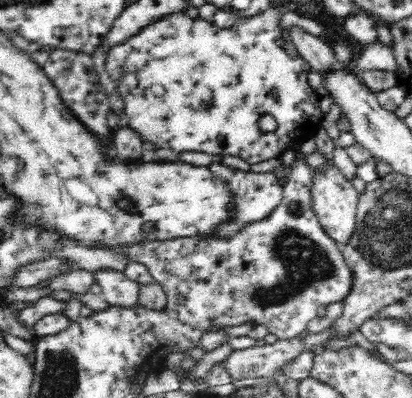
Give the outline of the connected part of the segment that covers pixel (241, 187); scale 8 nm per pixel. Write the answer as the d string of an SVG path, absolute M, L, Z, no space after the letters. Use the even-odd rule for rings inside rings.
M222 162L212 163L208 165L208 168L210 168L212 173L215 173L216 176L228 180L232 192L234 192L237 197L237 209L239 210L239 217L236 220L220 225L216 233L210 235L210 237L230 237L230 235L233 235L236 231L242 231L244 225L268 217L268 215L280 205L280 201L282 201L282 186L274 185L274 179L268 175L268 172L266 172L266 177L264 177L264 172L250 173L234 170L231 167L222 164Z

